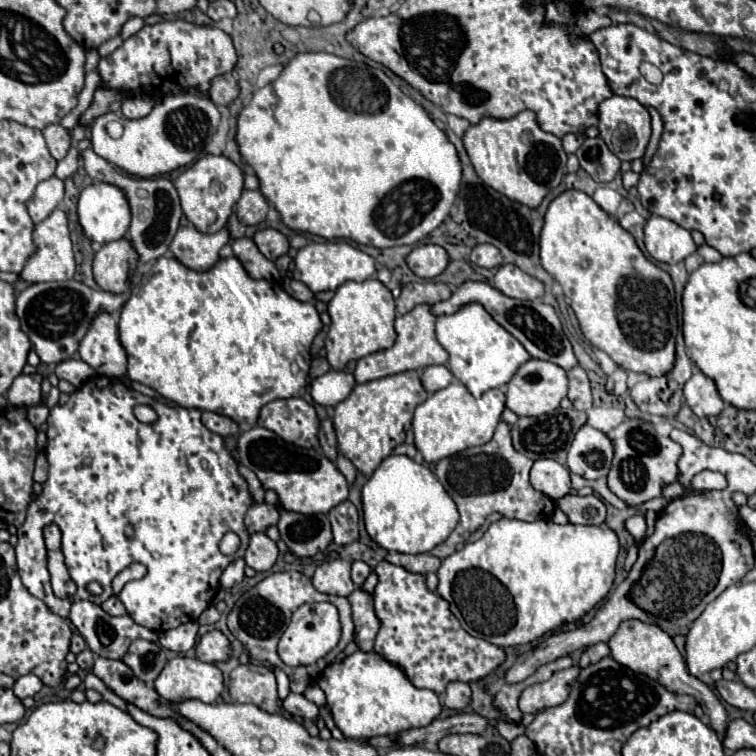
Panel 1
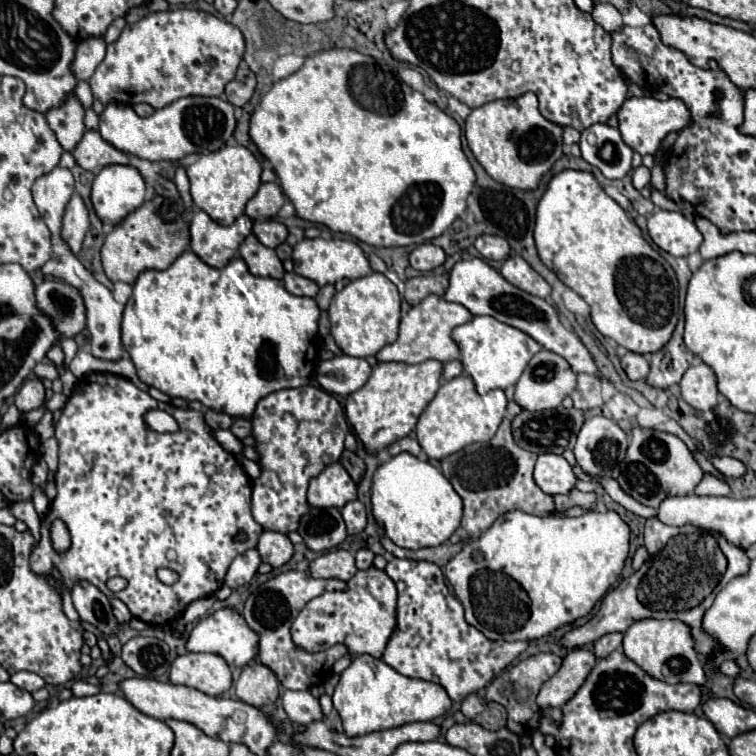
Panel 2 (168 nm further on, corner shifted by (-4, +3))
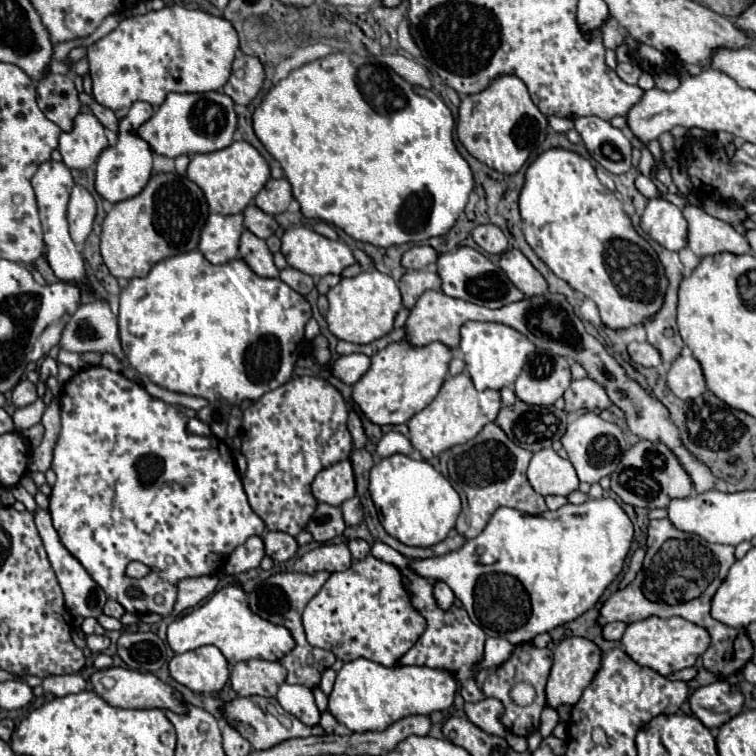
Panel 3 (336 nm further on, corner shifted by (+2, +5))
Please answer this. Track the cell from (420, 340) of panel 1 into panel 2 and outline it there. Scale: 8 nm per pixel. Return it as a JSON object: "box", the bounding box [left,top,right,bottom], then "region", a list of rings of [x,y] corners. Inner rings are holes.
{"box":[376,295,474,363],"region":[[[428,295],[422,303],[414,305],[400,321],[400,337],[382,347],[376,353],[378,361],[404,361],[404,363],[422,363],[428,359],[436,359],[436,361],[452,361],[460,357],[460,349],[458,343],[452,339],[452,329],[472,321],[474,315],[460,303],[450,303],[440,295]]]}

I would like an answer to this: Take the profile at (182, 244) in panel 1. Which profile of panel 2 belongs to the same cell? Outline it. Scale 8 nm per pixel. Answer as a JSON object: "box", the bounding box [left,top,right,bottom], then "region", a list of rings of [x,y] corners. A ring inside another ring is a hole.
{"box":[190,211,252,267],"region":[[[198,211],[190,219],[190,249],[210,267],[224,267],[250,233],[252,219],[248,215],[240,215],[232,225],[224,227],[212,221],[204,211]]]}

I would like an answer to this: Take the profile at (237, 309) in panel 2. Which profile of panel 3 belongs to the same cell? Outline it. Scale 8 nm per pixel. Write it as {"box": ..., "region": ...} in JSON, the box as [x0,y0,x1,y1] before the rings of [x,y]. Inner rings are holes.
{"box":[118,251,312,407],"region":[[[188,251],[156,263],[146,277],[130,279],[120,295],[118,325],[121,347],[140,375],[174,393],[238,407],[244,399],[254,401],[292,379],[298,343],[310,317],[312,307],[306,297],[280,279],[258,277],[242,259],[212,265],[200,251]]]}

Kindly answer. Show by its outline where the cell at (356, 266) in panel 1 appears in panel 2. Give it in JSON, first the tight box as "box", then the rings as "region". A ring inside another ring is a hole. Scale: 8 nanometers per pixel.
{"box":[292,239,370,287],"region":[[[302,239],[300,245],[296,243],[292,249],[292,261],[294,261],[294,271],[302,277],[308,277],[316,281],[320,287],[326,283],[336,283],[340,279],[358,279],[366,277],[370,273],[370,263],[362,249],[348,239]]]}

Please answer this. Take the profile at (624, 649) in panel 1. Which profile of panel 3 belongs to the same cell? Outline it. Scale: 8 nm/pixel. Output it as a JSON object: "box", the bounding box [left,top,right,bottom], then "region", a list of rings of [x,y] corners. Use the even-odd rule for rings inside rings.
{"box":[622,617,710,677],"region":[[[648,617],[648,619],[642,619],[642,621],[630,623],[626,627],[626,633],[622,637],[622,645],[624,645],[626,655],[632,661],[636,661],[642,667],[650,667],[656,673],[668,677],[674,671],[694,667],[696,659],[710,645],[710,635],[708,635],[706,629],[686,621],[682,617],[668,617],[668,619]]]}

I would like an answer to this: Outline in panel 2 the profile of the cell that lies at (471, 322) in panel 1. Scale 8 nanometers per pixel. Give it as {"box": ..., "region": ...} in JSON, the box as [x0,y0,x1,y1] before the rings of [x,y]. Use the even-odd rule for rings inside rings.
{"box":[452,317,542,395],"region":[[[474,317],[472,321],[456,327],[452,331],[452,339],[460,345],[460,361],[464,365],[464,371],[474,379],[476,391],[480,395],[486,395],[492,389],[506,389],[510,385],[516,385],[528,361],[542,349],[524,331],[500,323],[492,317]]]}

